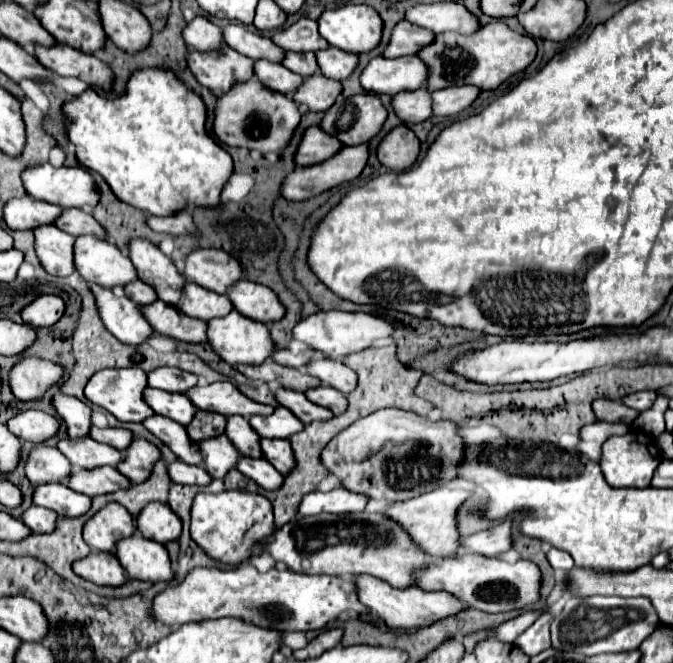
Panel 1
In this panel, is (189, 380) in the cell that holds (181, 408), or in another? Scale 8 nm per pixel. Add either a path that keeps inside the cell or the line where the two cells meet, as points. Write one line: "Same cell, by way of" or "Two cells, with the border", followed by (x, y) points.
Two cells, with the border (147, 387), (157, 388), (161, 391), (166, 392), (186, 393)

